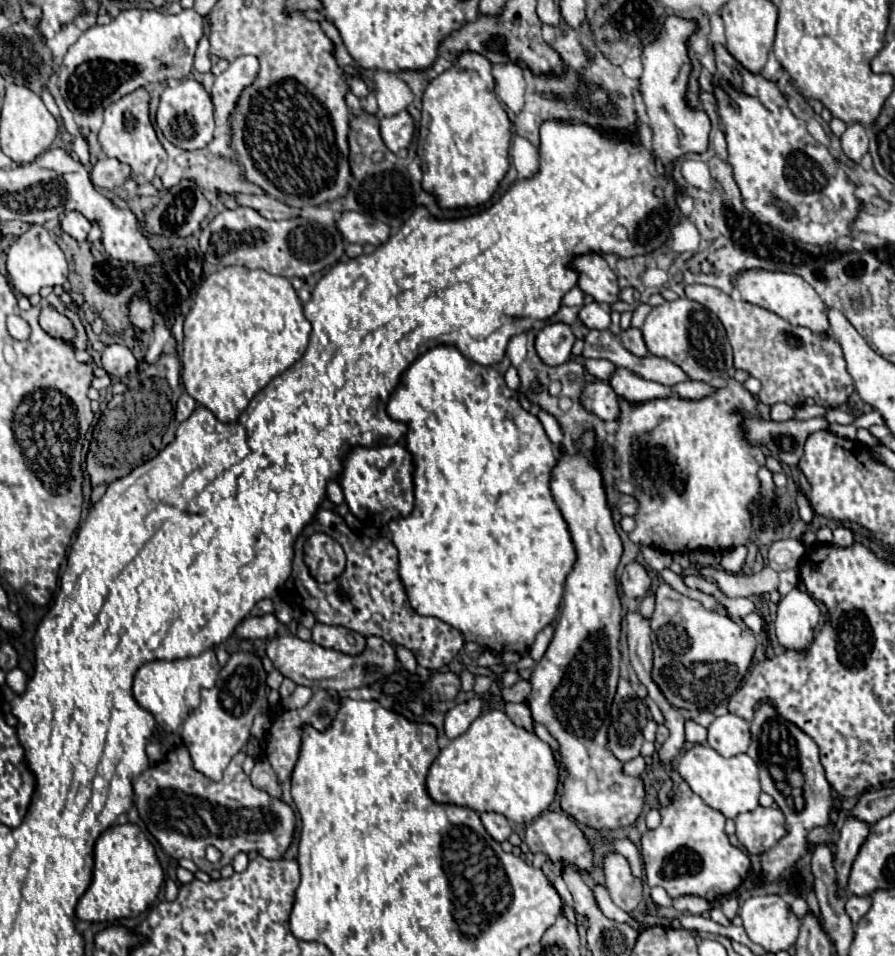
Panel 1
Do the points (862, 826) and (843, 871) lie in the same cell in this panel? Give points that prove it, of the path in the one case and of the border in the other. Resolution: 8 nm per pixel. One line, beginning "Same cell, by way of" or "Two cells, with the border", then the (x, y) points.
Same cell, by way of (852, 849)

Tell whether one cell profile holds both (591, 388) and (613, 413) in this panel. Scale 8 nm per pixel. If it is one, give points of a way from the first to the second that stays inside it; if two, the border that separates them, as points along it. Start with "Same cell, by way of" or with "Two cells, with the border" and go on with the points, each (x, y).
Same cell, by way of (596, 386), (604, 413)

